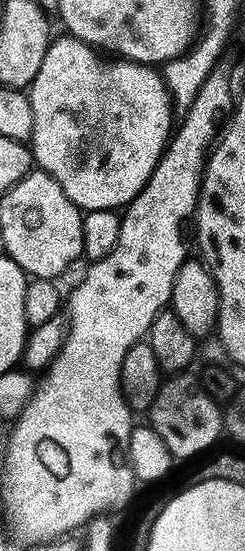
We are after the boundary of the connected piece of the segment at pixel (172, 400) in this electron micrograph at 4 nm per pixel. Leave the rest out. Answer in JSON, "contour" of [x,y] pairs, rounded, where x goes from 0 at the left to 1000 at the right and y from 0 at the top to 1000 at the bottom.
{"contour":[[[722,677],[661,693],[657,704],[641,710],[633,728],[608,737],[600,768],[665,797],[665,804],[698,826],[727,835],[731,831],[771,833],[784,826],[804,826],[816,819],[845,817],[898,793],[902,782],[910,789],[906,740],[820,704],[816,693],[792,682],[788,688],[771,682],[771,677]]]}

